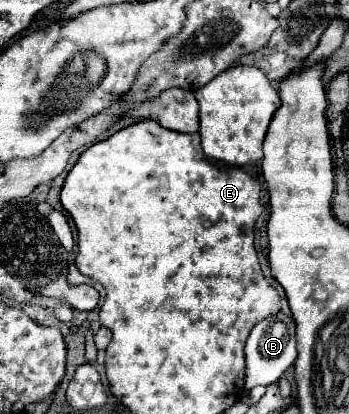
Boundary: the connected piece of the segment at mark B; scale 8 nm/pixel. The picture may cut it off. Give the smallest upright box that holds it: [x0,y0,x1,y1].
[246,312,296,388]

